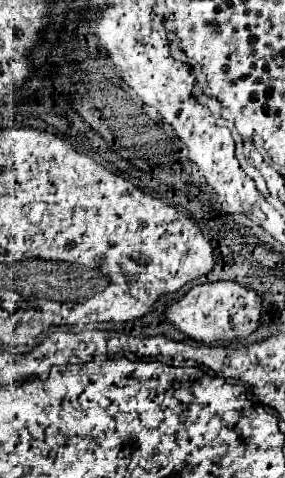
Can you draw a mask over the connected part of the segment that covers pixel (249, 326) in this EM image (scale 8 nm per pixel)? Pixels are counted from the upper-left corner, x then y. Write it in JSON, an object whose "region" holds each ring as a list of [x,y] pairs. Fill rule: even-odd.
{"region":[[[206,282],[188,290],[178,302],[168,304],[164,318],[186,336],[204,344],[212,344],[216,340],[232,340],[238,336],[244,338],[258,328],[260,296],[236,282]]]}

